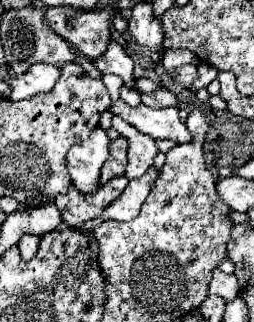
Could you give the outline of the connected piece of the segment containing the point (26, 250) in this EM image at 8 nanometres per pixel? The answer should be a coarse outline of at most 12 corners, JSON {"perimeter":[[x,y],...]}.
{"perimeter":[[23,233],[19,239],[19,251],[25,261],[35,255],[39,237]]}

